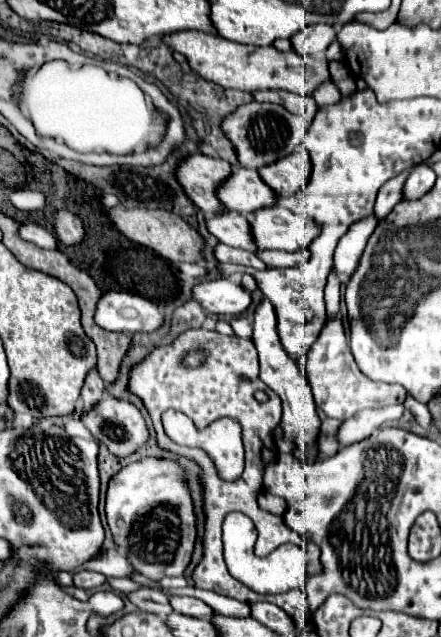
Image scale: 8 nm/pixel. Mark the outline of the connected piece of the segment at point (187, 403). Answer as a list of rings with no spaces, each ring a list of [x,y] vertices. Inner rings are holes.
[[[192,328],[192,330],[184,330],[184,332],[182,332],[182,334],[178,334],[178,336],[176,336],[176,338],[174,338],[174,340],[170,342],[170,344],[166,344],[166,346],[158,346],[158,348],[154,348],[154,350],[152,350],[150,354],[146,354],[146,356],[144,356],[144,360],[140,360],[138,364],[134,364],[134,366],[130,368],[130,372],[128,372],[128,390],[130,390],[132,394],[136,394],[136,396],[138,396],[138,398],[140,398],[142,402],[144,402],[144,408],[148,410],[148,414],[150,414],[150,418],[152,418],[152,424],[154,424],[154,430],[156,430],[156,434],[158,434],[158,446],[160,446],[162,450],[168,450],[168,452],[174,452],[174,454],[178,454],[178,456],[184,456],[184,458],[190,458],[190,460],[194,460],[194,462],[196,462],[196,464],[200,466],[200,484],[202,484],[202,500],[204,500],[204,504],[202,504],[202,510],[204,510],[204,540],[202,540],[202,548],[204,548],[204,554],[202,554],[202,560],[200,560],[200,564],[198,564],[198,566],[196,566],[196,570],[194,570],[194,584],[196,584],[198,588],[206,588],[206,590],[214,590],[214,592],[218,592],[218,594],[224,594],[224,596],[230,596],[230,598],[236,598],[236,600],[240,600],[240,602],[246,602],[246,604],[252,604],[252,602],[272,602],[272,604],[276,604],[276,606],[280,606],[282,610],[286,610],[286,614],[290,614],[290,616],[296,616],[296,618],[302,618],[302,616],[306,614],[306,592],[304,592],[304,586],[300,586],[300,588],[296,588],[296,590],[290,590],[290,592],[286,592],[286,594],[278,594],[278,596],[260,596],[260,594],[256,594],[256,592],[252,592],[250,588],[246,588],[246,586],[244,586],[242,582],[238,582],[236,578],[232,578],[232,576],[230,576],[230,572],[228,572],[228,568],[226,568],[226,562],[224,562],[224,556],[222,556],[222,522],[224,522],[224,518],[226,518],[226,514],[230,514],[230,512],[242,512],[242,514],[246,514],[246,516],[250,516],[250,518],[252,518],[252,522],[254,522],[254,526],[256,526],[256,530],[258,530],[258,540],[256,540],[256,546],[254,546],[254,554],[256,554],[256,556],[260,556],[260,558],[262,558],[262,556],[268,556],[268,554],[270,554],[272,550],[276,550],[276,548],[278,548],[280,544],[286,544],[286,542],[294,542],[294,544],[298,544],[298,546],[300,546],[300,548],[302,548],[302,550],[304,550],[304,552],[308,554],[308,574],[318,574],[318,570],[322,570],[322,564],[320,564],[320,548],[318,548],[318,546],[316,546],[314,542],[306,542],[306,540],[304,540],[304,538],[300,538],[300,536],[298,536],[296,532],[292,532],[290,528],[286,528],[286,526],[284,526],[284,520],[282,520],[282,516],[274,516],[274,514],[268,514],[268,512],[264,512],[264,510],[260,510],[260,508],[258,508],[258,504],[256,504],[256,496],[258,496],[258,492],[260,492],[260,488],[262,488],[262,470],[264,470],[264,460],[266,460],[266,458],[268,458],[268,462],[270,462],[270,460],[274,460],[274,450],[272,450],[272,442],[270,442],[270,440],[272,440],[272,438],[270,438],[270,432],[272,432],[272,430],[274,430],[274,428],[276,428],[276,426],[280,424],[280,418],[282,418],[282,400],[280,400],[280,398],[276,398],[276,392],[270,392],[270,390],[268,390],[268,386],[266,386],[264,382],[260,382],[260,378],[258,378],[258,352],[256,352],[256,346],[254,346],[254,342],[252,342],[252,340],[248,340],[248,338],[240,338],[240,336],[236,336],[236,334],[232,334],[232,336],[224,336],[224,334],[218,334],[216,330],[204,330],[204,328]],[[198,346],[200,346],[200,348],[204,346],[204,348],[208,350],[208,360],[206,360],[206,362],[204,362],[204,364],[202,364],[200,368],[194,368],[194,370],[192,370],[192,368],[184,368],[184,366],[182,366],[182,356],[186,354],[186,350],[192,350],[192,348],[198,348]],[[256,390],[264,390],[266,394],[270,392],[270,394],[268,394],[268,396],[270,396],[270,400],[268,400],[266,404],[260,404],[260,402],[256,402],[256,400],[254,400],[254,392],[256,392]],[[168,408],[174,408],[174,410],[180,410],[180,412],[184,412],[186,416],[190,416],[190,418],[192,418],[192,422],[194,422],[194,426],[196,426],[198,430],[204,430],[204,428],[206,428],[206,426],[208,426],[210,422],[214,422],[216,418],[222,418],[222,416],[232,416],[232,418],[236,418],[236,420],[238,420],[238,422],[240,422],[242,426],[242,437],[243,437],[244,450],[245,450],[244,474],[242,474],[242,476],[240,476],[240,478],[238,478],[236,482],[224,482],[224,480],[220,480],[220,478],[218,478],[218,474],[216,474],[216,468],[214,468],[214,464],[212,464],[212,460],[210,460],[210,458],[208,458],[208,456],[206,456],[206,454],[204,454],[202,450],[198,450],[198,448],[186,448],[186,446],[178,446],[178,444],[174,444],[174,442],[172,442],[172,440],[170,440],[170,438],[168,438],[168,436],[164,434],[164,430],[162,430],[162,422],[160,422],[160,416],[162,416],[162,412],[164,412],[164,410],[168,410]]]

